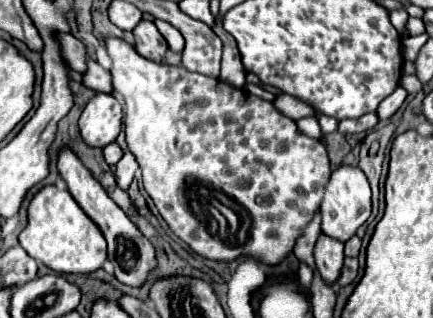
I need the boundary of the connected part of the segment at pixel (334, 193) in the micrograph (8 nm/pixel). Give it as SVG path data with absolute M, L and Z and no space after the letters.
M342 165L340 169L336 169L326 185L326 193L324 193L324 201L320 207L322 213L322 233L338 239L342 243L346 243L352 235L356 235L358 227L368 219L370 215L370 185L366 175L358 169L358 167L346 167Z

